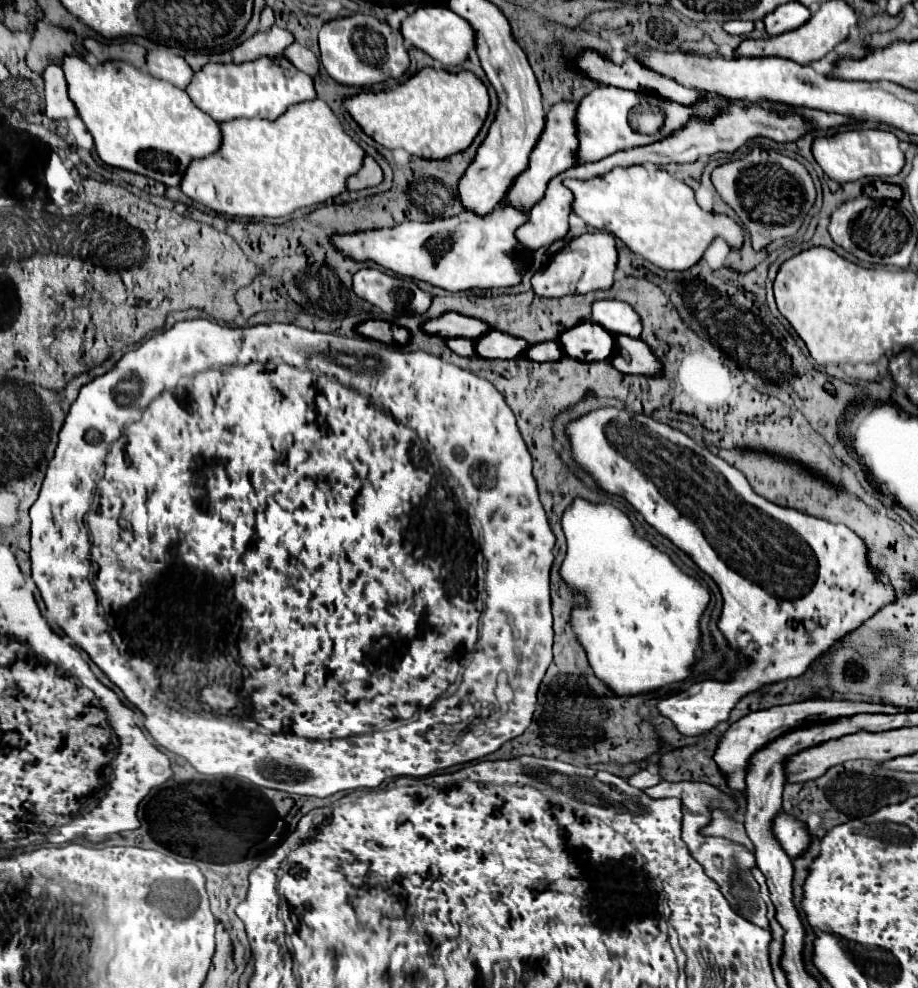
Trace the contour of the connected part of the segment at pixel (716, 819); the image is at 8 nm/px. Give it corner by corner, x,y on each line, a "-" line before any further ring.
715,808
711,810
711,818
707,822
707,826
701,828
701,834
703,836
719,836
719,838
725,838
725,840
731,840
731,842
737,842
746,847
746,844
753,844
745,832
745,826
741,820
733,820
729,818
723,810

